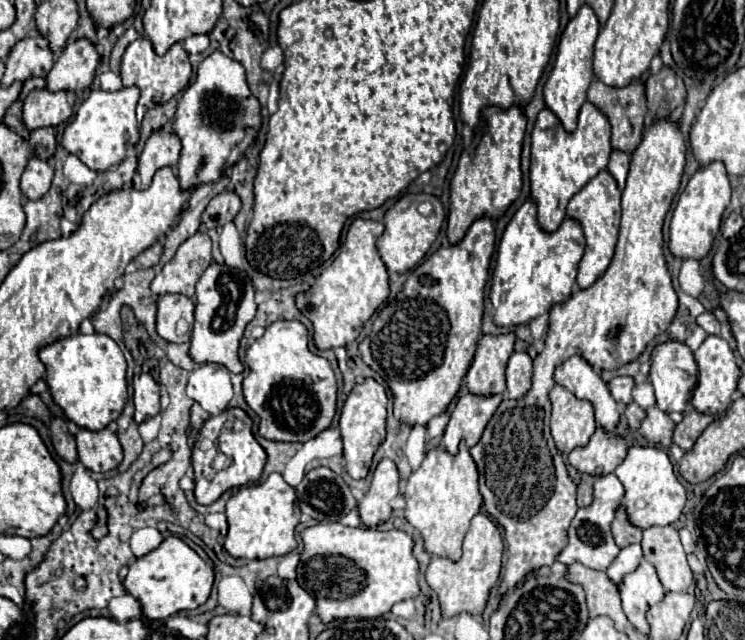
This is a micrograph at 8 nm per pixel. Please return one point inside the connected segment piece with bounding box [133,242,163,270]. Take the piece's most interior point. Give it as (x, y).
(148, 259)

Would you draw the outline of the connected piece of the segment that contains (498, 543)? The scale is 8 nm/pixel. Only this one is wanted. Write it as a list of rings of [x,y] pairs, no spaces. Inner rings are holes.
[[[479,512],[471,520],[471,528],[463,540],[461,560],[451,562],[447,558],[433,558],[429,568],[427,568],[427,584],[439,596],[443,618],[453,618],[453,616],[459,616],[463,612],[475,616],[475,614],[481,614],[485,610],[485,604],[489,600],[489,592],[499,580],[501,556],[503,556],[501,532],[497,530],[493,520],[485,512]]]

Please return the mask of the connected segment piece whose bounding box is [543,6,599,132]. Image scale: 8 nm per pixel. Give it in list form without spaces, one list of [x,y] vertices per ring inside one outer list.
[[[583,6],[577,12],[577,16],[569,20],[565,32],[561,34],[557,46],[557,58],[543,88],[545,106],[559,118],[559,122],[567,132],[573,132],[573,128],[577,128],[577,116],[585,102],[587,88],[593,80],[593,46],[597,40],[597,32],[599,32],[599,22],[593,10],[589,6]]]

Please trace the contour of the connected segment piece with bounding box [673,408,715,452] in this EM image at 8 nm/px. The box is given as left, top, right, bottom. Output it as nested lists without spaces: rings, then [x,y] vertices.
[[[691,408],[691,412],[685,412],[683,420],[675,426],[675,434],[673,434],[673,442],[679,444],[679,448],[685,452],[691,450],[699,434],[715,420],[715,416],[707,416],[707,414],[693,412],[693,410],[695,408]]]

